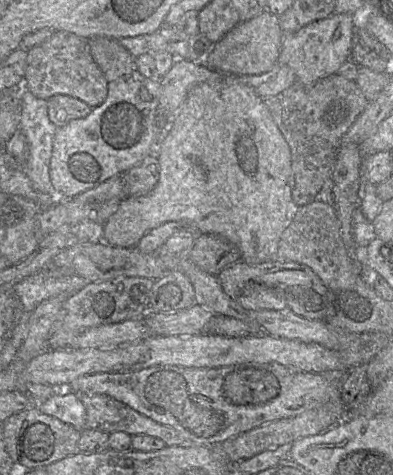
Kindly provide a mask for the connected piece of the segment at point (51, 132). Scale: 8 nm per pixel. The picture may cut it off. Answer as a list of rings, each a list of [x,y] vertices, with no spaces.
[[[26,91],[21,100],[21,131],[28,144],[25,173],[32,187],[48,195],[58,194],[50,179],[50,160],[53,142],[59,127],[48,116],[48,102]]]

